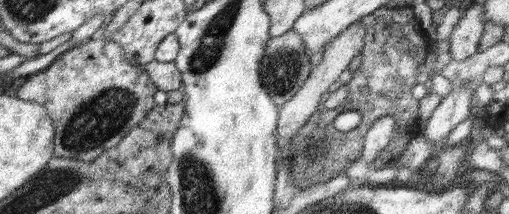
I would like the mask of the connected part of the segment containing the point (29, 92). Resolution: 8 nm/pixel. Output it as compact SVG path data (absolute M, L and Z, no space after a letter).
M96 36L89 42L64 52L54 62L52 62L48 68L40 71L35 76L30 77L28 82L22 84L22 86L18 88L17 98L24 101L34 102L35 104L40 104L43 108L47 109L47 112L55 126L54 155L56 157L74 158L74 160L91 162L92 160L96 160L102 152L116 146L134 127L136 127L136 125L138 125L138 123L140 123L140 120L146 117L148 112L152 111L152 108L156 106L156 103L153 100L156 92L156 86L152 83L150 76L145 72L144 68L140 66L133 66L124 60L121 47L117 43L114 43L113 40L108 41Z

